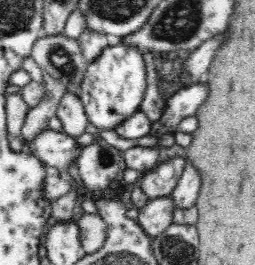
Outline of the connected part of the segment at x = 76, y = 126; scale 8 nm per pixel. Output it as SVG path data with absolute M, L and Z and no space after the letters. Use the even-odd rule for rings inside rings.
M72 93L64 95L60 101L56 116L61 122L60 131L64 132L64 134L76 139L84 135L89 121L85 115L82 101L78 96Z

